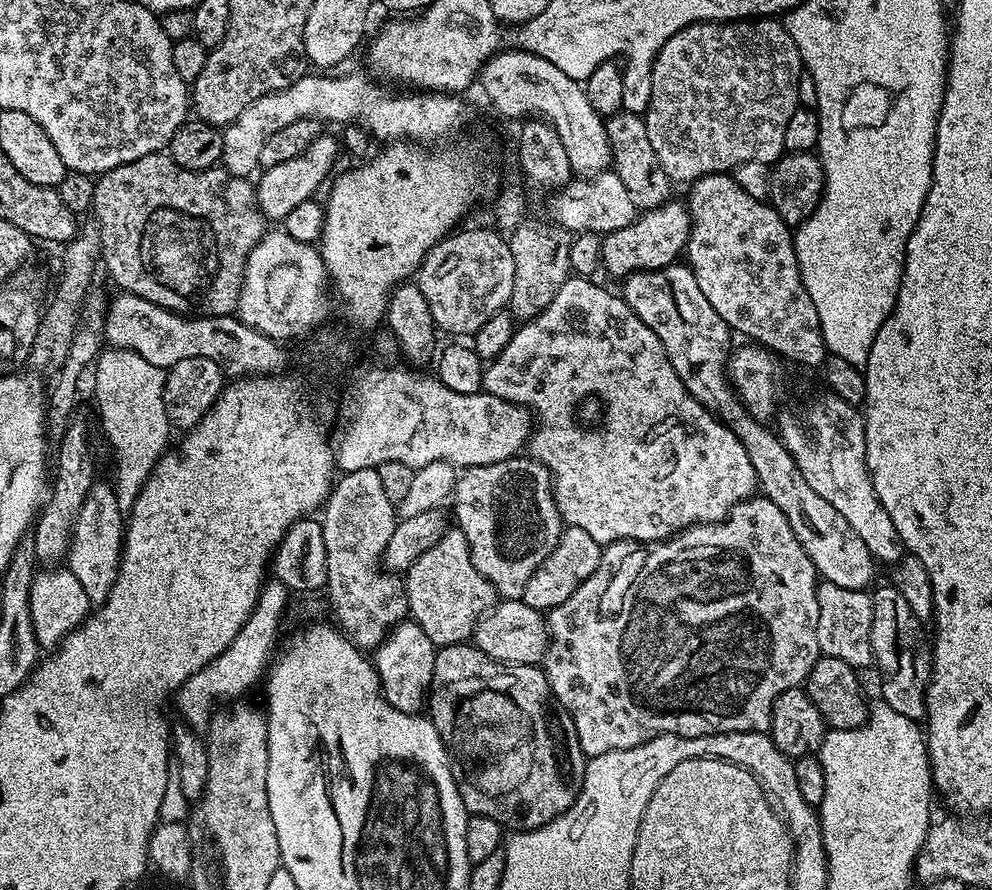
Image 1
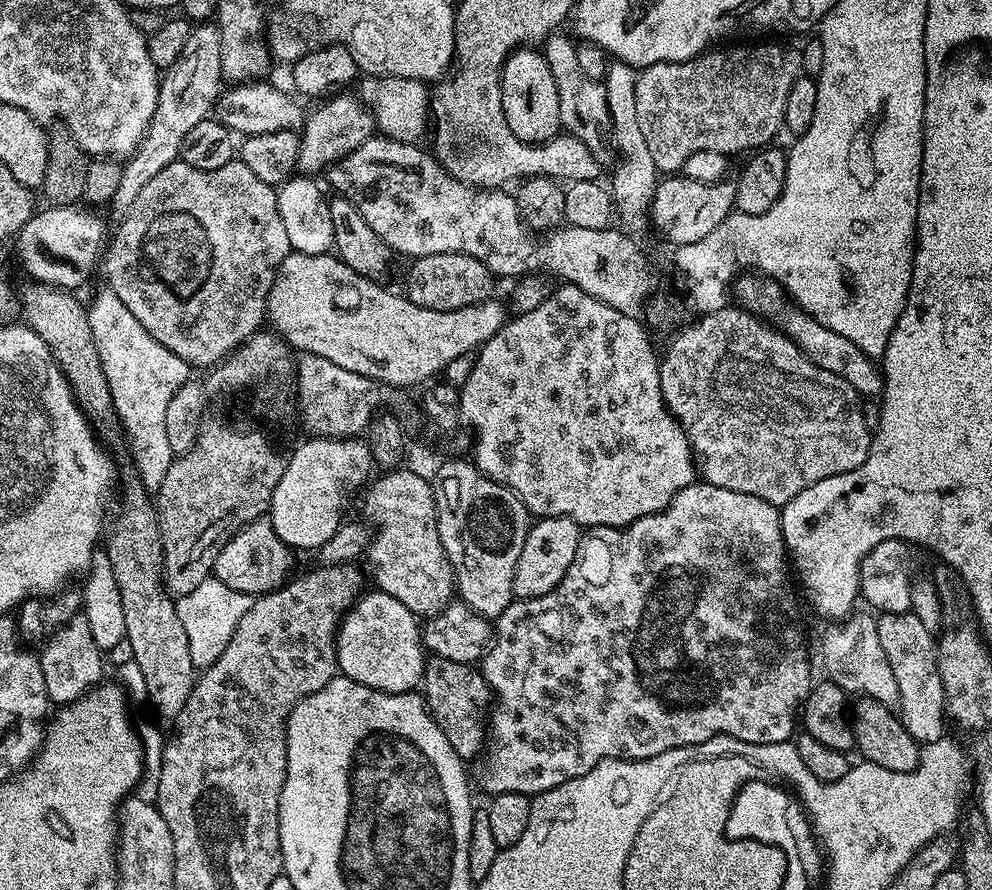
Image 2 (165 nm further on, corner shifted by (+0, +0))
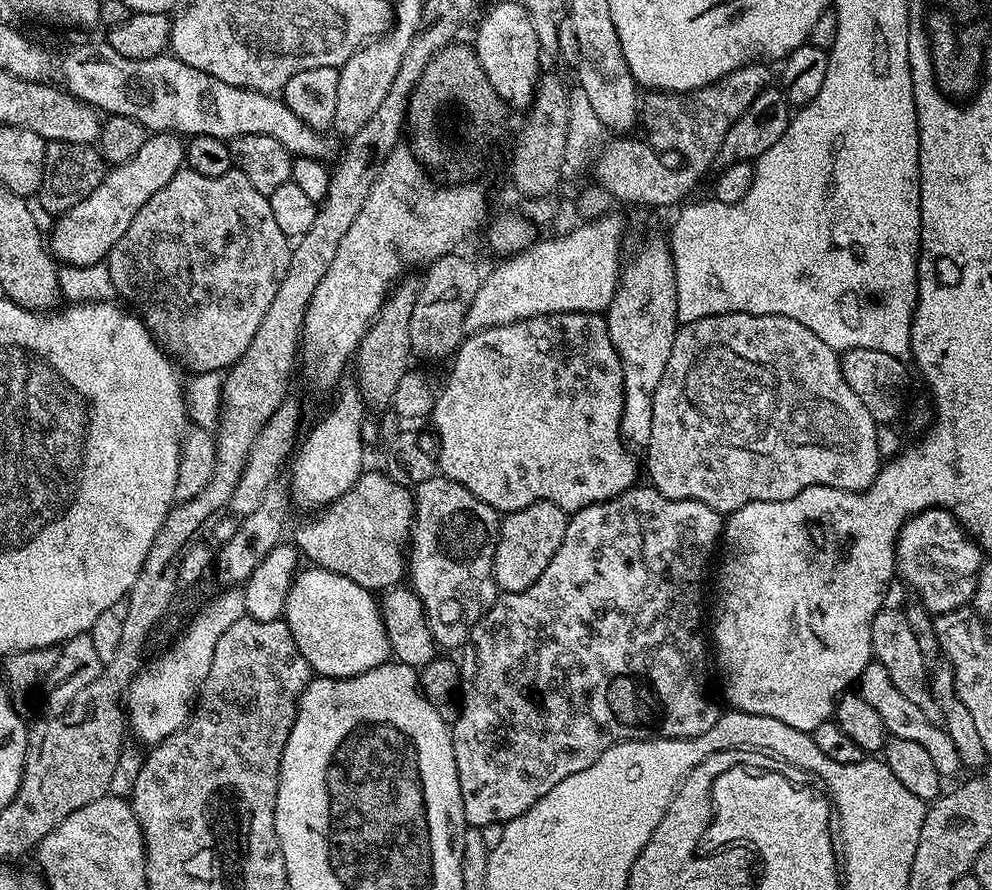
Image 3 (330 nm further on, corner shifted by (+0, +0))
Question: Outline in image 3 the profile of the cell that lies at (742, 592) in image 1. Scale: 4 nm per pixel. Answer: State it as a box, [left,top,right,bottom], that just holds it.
[451,486,725,829]

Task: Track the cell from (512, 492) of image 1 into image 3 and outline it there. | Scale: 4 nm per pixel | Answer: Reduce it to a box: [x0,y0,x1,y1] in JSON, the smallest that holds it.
[406,474,501,649]

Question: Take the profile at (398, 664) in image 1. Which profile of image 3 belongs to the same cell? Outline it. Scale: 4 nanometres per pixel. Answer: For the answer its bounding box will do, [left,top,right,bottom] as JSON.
[282,566,392,678]

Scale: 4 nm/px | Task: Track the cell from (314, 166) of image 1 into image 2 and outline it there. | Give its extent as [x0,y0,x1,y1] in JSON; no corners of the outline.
[298,95,374,174]

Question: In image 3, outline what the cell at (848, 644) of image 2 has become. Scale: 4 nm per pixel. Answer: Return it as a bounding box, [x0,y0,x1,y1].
[858,662,962,778]

